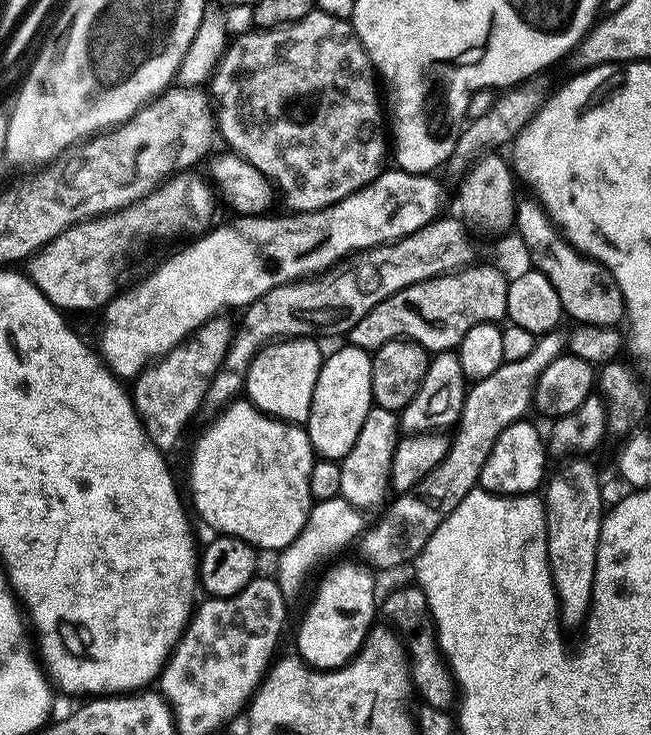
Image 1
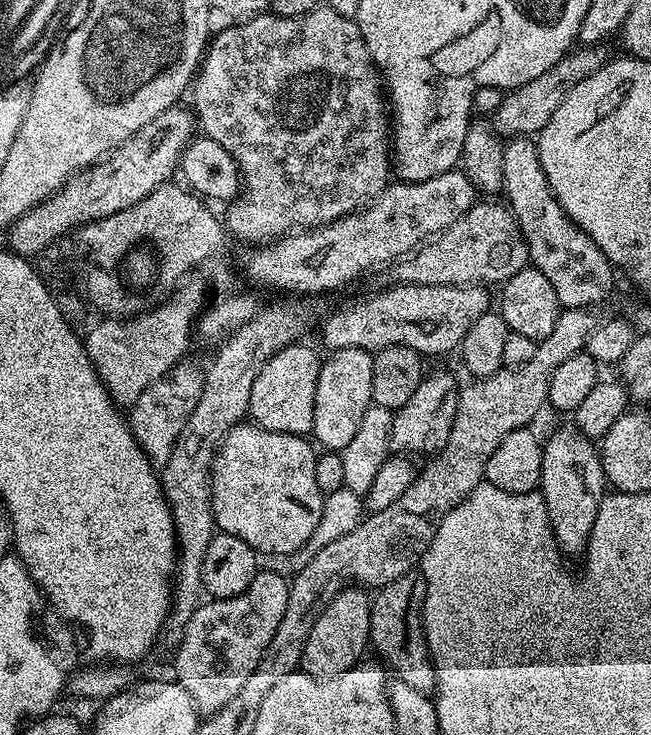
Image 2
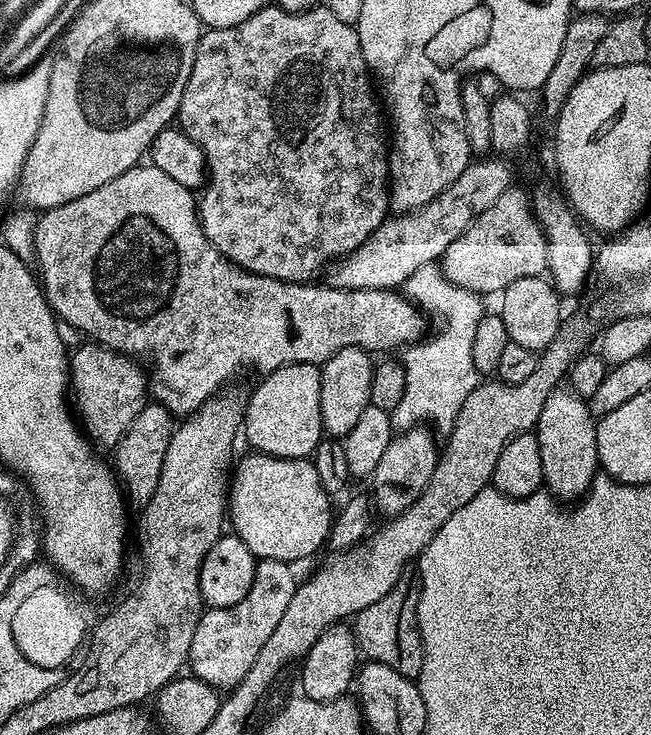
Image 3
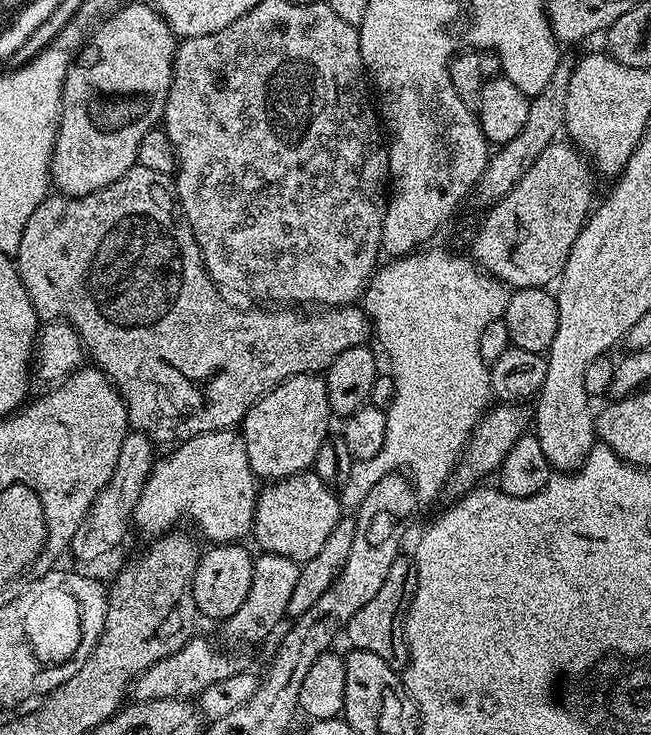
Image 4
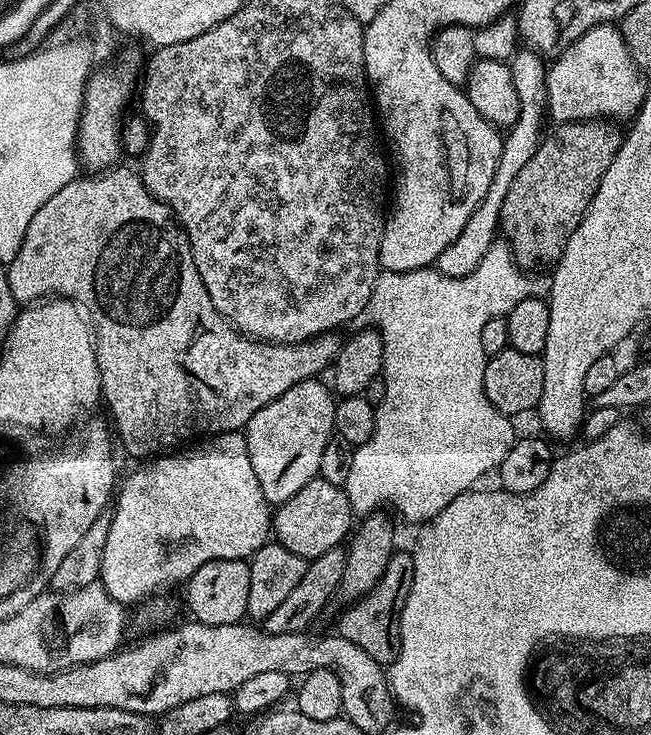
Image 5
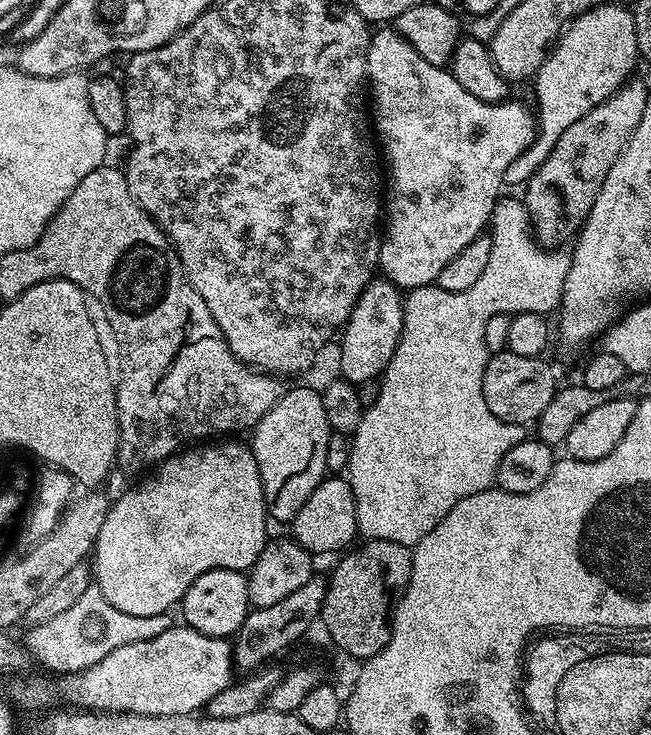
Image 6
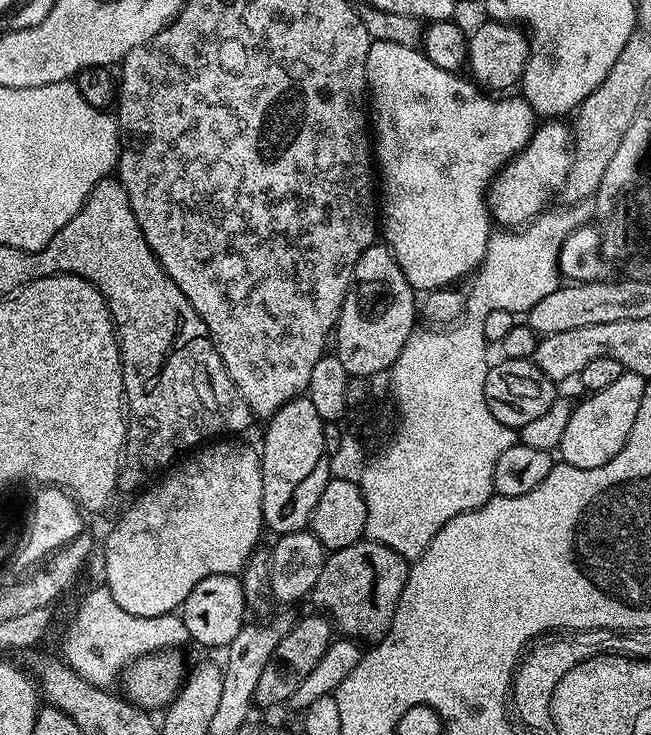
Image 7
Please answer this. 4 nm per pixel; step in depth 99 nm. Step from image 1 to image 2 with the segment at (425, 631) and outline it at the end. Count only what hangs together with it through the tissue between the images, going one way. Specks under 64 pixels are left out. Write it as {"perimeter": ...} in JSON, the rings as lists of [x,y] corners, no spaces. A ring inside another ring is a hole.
{"perimeter":[[[413,570],[402,574],[402,578],[394,578],[394,582],[379,589],[371,597],[372,613],[368,638],[371,647],[376,647],[377,654],[381,656],[379,659],[396,680],[406,682],[406,686],[418,690],[418,694],[432,696],[436,690],[436,671],[432,658],[428,655],[429,643],[424,637],[425,598],[426,582],[419,571]]]}

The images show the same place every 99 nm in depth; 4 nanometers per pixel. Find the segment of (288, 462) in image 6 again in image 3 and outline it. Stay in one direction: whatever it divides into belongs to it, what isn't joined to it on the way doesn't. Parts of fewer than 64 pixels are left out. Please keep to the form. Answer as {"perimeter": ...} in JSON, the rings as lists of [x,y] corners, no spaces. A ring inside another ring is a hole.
{"perimeter":[[[287,364],[267,373],[264,380],[246,400],[243,439],[248,439],[249,449],[262,452],[266,456],[277,456],[287,460],[303,460],[311,457],[325,435],[322,426],[322,406],[320,405],[320,368],[315,364]]]}

